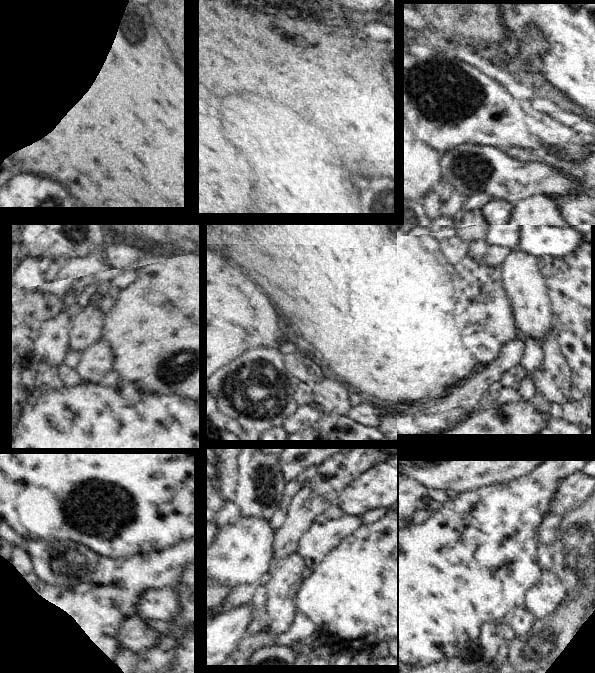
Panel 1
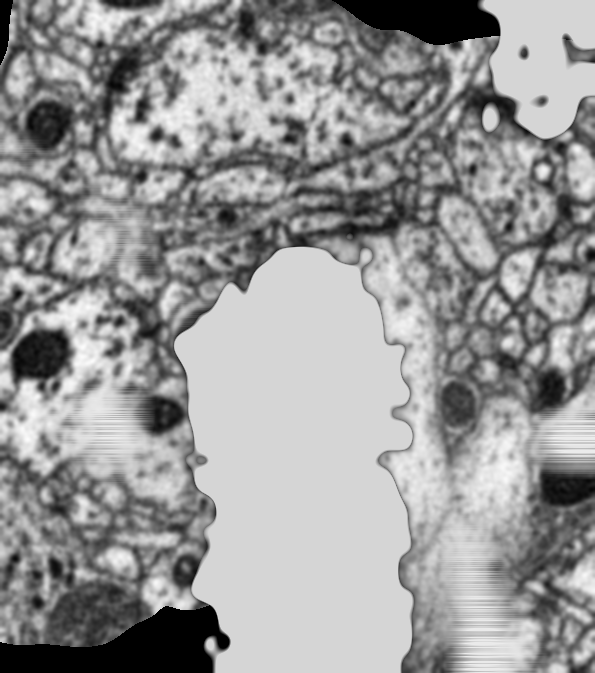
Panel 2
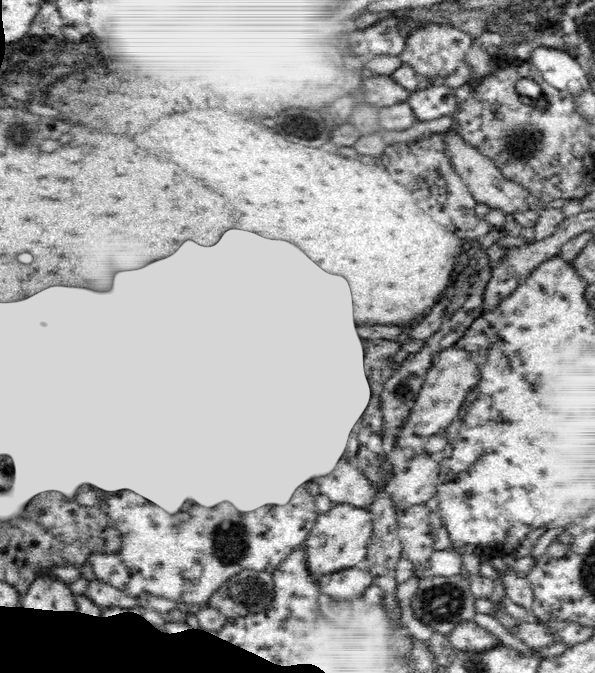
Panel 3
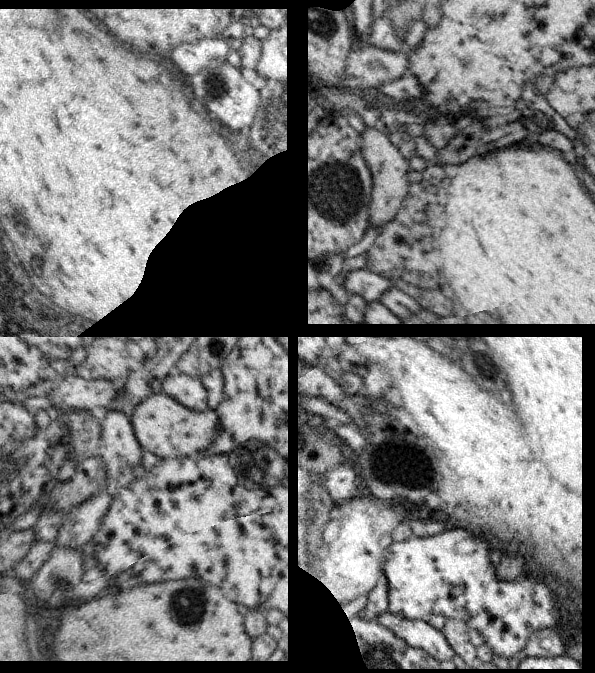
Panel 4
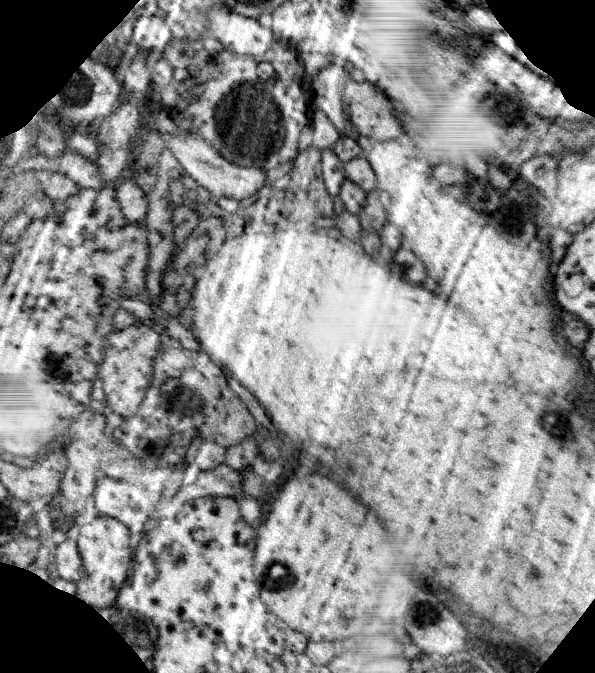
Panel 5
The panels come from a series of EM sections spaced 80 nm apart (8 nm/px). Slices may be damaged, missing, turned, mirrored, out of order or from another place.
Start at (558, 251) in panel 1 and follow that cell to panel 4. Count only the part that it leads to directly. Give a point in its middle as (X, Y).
(369, 285)

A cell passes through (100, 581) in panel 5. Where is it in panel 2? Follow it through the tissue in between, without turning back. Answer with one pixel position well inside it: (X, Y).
(86, 248)

